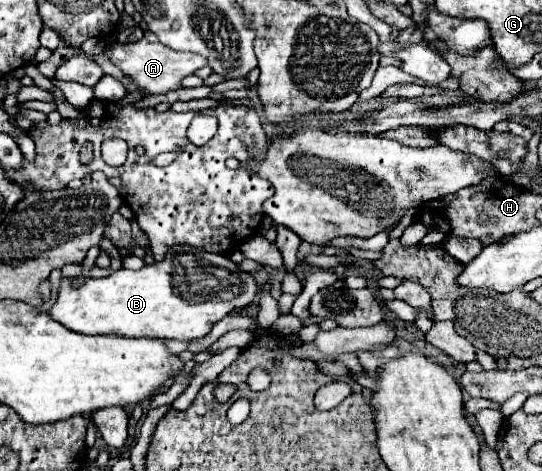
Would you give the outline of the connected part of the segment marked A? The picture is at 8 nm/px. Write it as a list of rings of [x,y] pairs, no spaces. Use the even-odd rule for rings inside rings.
[[[146,31],[142,39],[134,43],[112,43],[104,49],[104,55],[114,63],[128,79],[132,79],[146,93],[168,93],[172,89],[180,89],[180,81],[192,75],[196,69],[206,65],[206,59],[196,53],[180,53],[172,51],[154,37],[154,33]]]

